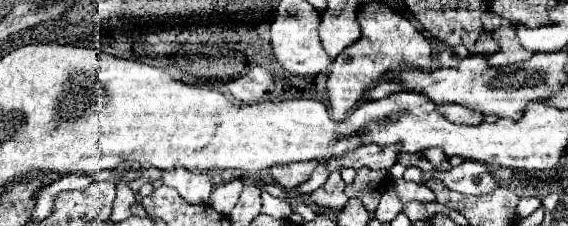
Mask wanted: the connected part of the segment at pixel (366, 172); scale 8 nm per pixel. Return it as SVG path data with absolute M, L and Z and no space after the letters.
M360 168L356 170L356 178L352 184L346 186L346 196L348 198L358 198L366 210L376 210L378 200L380 200L380 184L386 178L384 170L370 170L370 168Z

